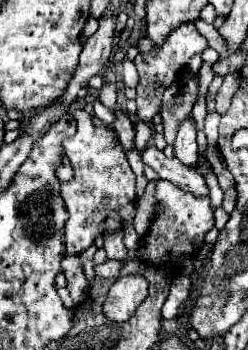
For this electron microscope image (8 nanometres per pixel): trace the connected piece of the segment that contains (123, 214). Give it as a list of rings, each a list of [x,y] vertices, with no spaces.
[[[74,110],[72,116],[76,120],[76,134],[66,138],[64,154],[70,160],[74,178],[70,182],[62,182],[60,186],[64,206],[70,214],[70,220],[64,228],[64,256],[80,256],[100,234],[126,228],[132,224],[136,214],[136,176],[130,170],[114,130],[104,124],[94,124],[92,114],[86,110]]]

